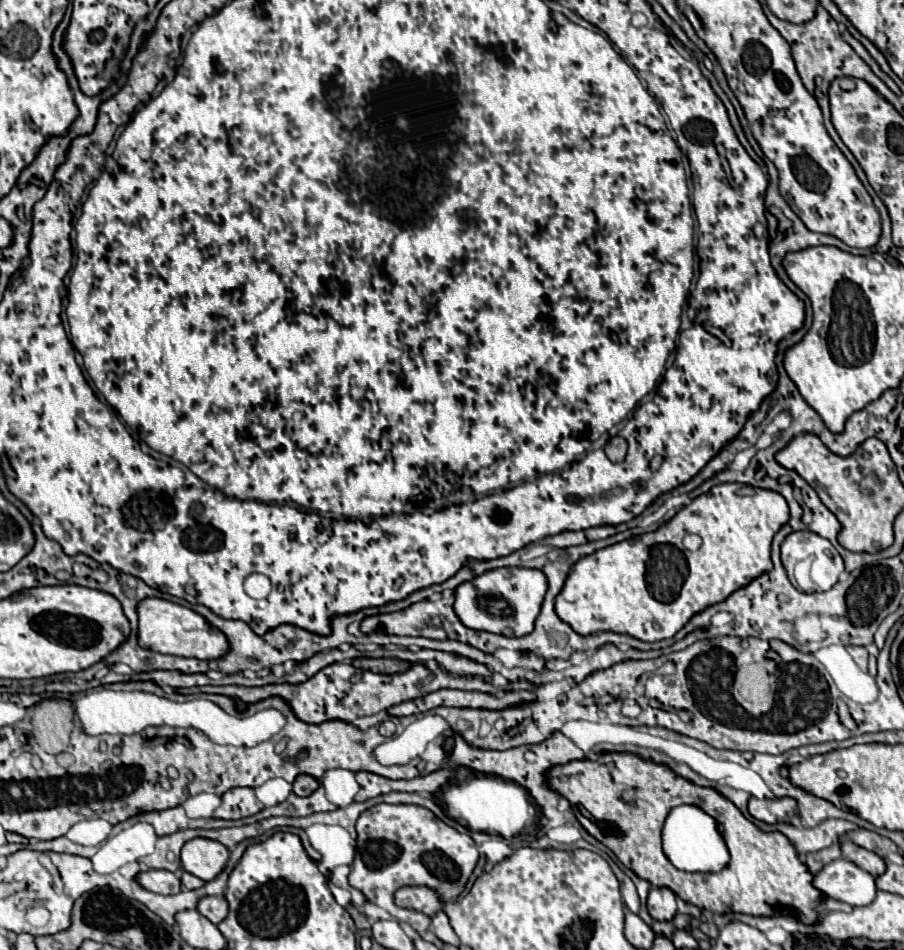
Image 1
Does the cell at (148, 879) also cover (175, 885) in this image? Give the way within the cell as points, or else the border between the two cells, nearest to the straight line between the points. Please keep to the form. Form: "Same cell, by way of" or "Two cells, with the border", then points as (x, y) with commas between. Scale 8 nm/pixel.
Same cell, by way of (163, 879)

